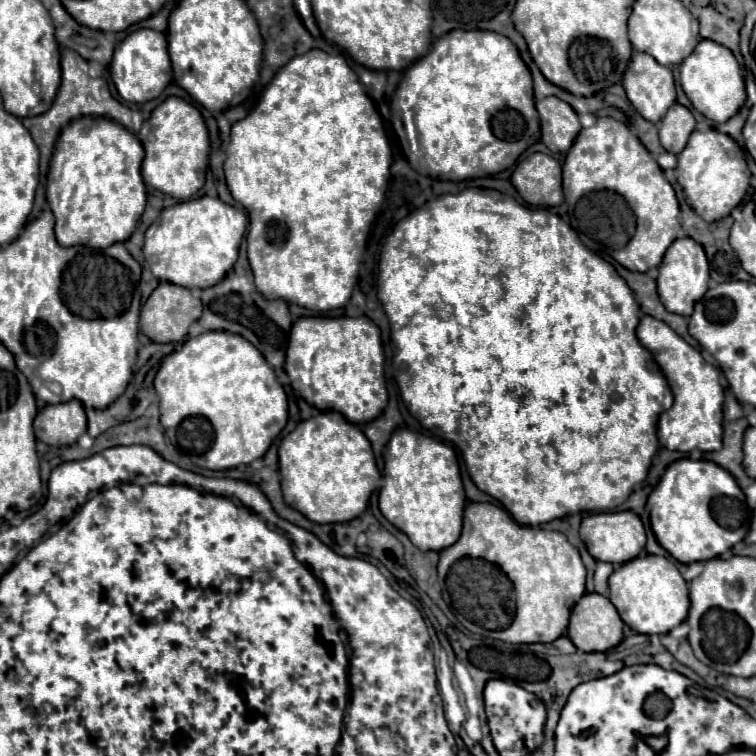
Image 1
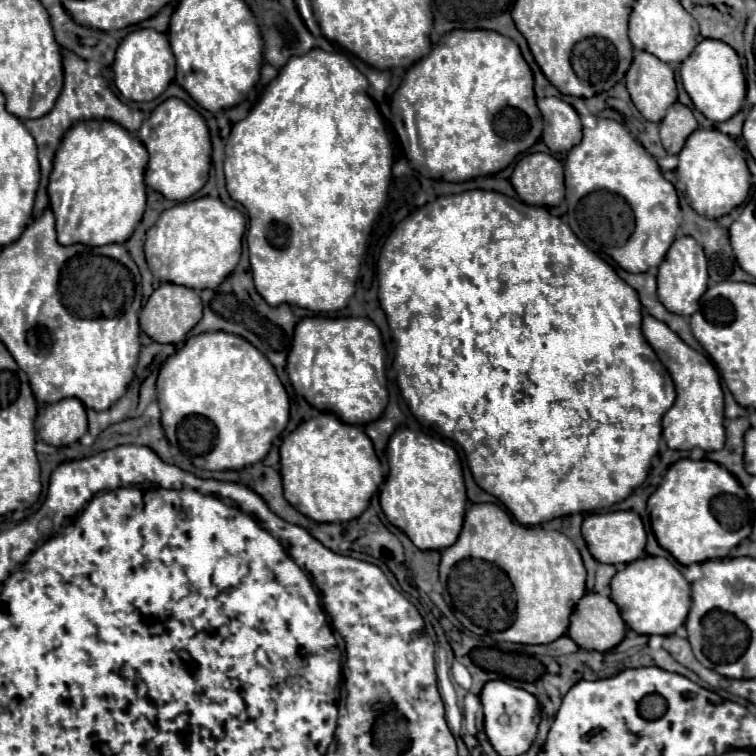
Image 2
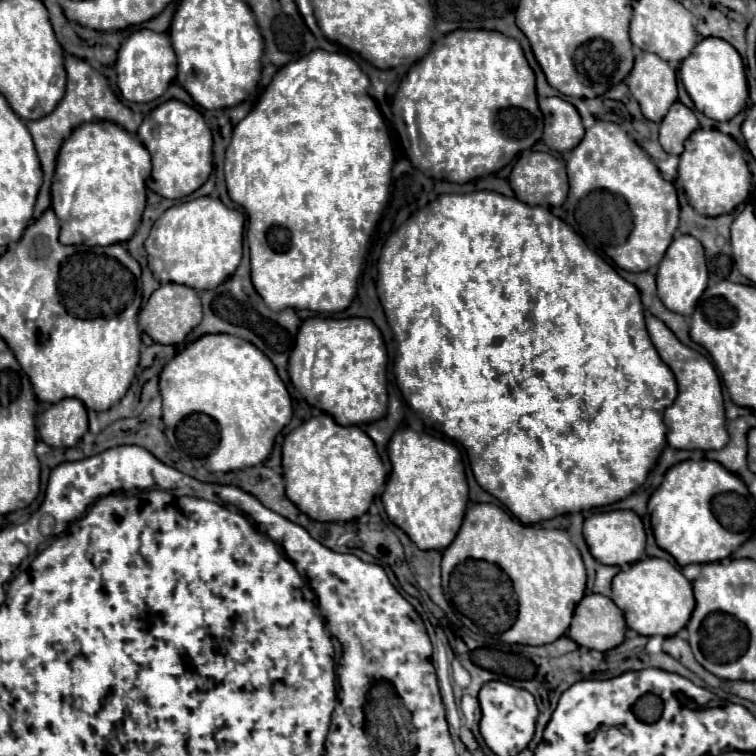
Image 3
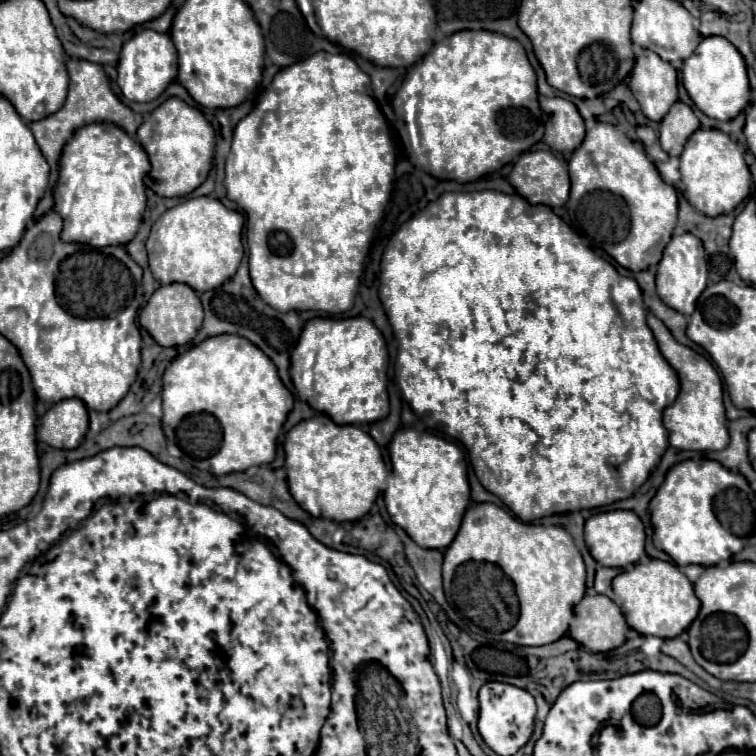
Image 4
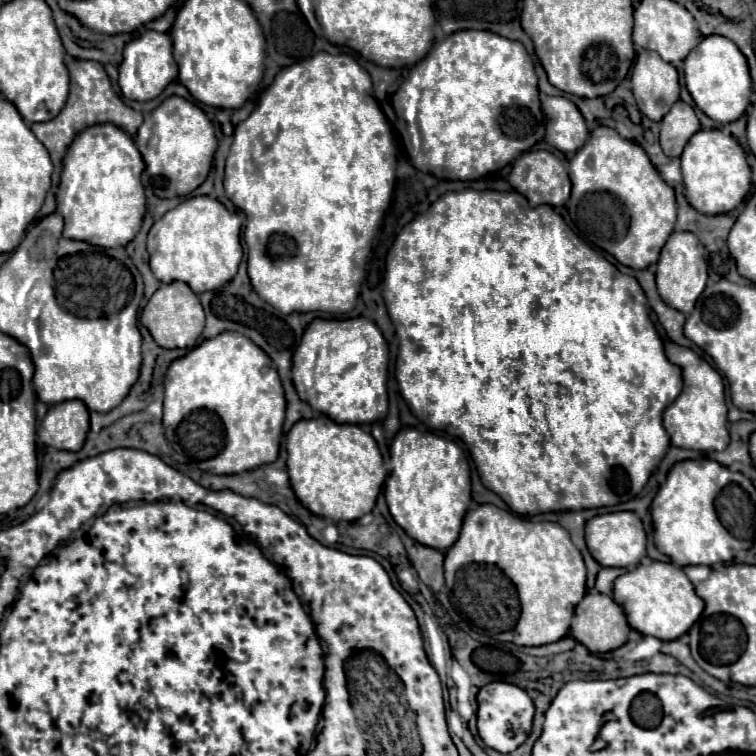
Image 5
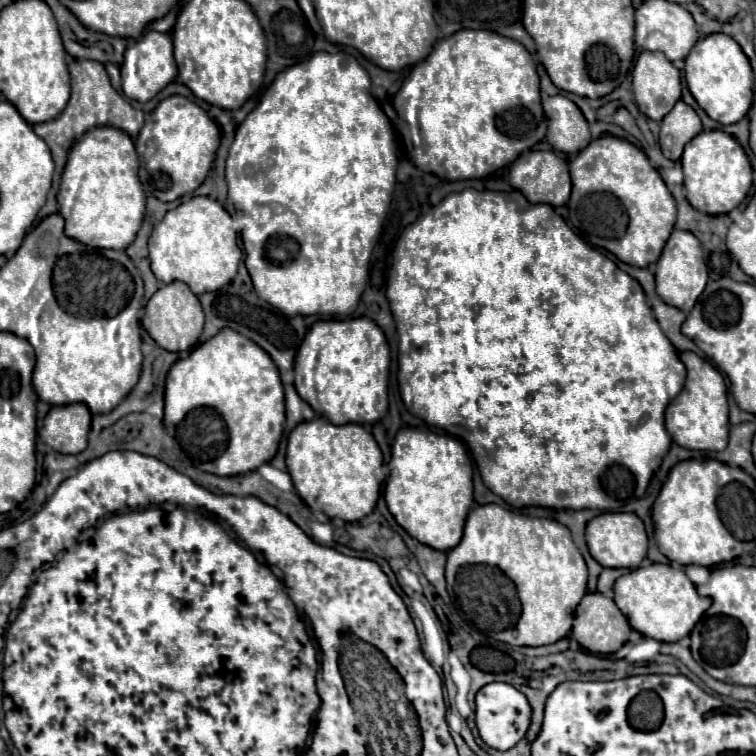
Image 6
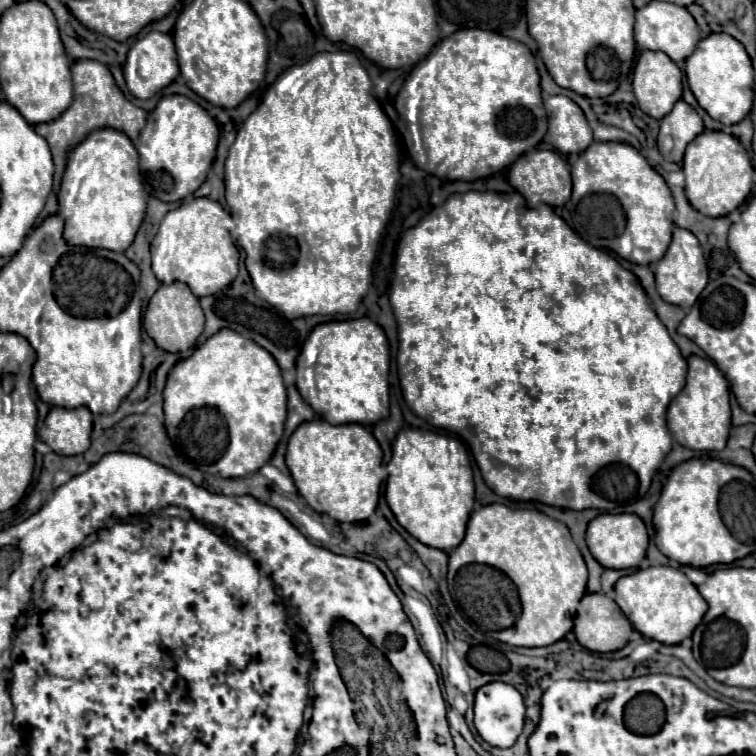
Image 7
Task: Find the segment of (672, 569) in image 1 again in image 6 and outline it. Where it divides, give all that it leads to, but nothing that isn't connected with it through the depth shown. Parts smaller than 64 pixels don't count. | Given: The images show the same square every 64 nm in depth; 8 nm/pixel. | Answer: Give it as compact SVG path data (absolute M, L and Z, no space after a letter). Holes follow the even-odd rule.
M652 563L620 576L614 584L614 602L634 630L660 642L682 640L708 610L708 600L696 592L696 586L688 580L683 567L670 563Z

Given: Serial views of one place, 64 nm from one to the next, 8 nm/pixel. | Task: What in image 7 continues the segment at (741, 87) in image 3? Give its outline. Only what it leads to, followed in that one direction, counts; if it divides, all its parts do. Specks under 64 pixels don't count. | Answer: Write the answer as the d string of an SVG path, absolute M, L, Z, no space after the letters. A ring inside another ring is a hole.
M712 34L698 42L692 56L686 60L686 78L698 104L724 126L738 124L752 108L754 70L744 46L728 34Z

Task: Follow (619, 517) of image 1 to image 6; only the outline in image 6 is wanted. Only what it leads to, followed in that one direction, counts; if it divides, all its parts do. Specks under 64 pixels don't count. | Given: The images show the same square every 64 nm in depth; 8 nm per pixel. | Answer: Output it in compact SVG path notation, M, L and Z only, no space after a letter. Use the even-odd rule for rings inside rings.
M600 514L592 518L586 526L586 540L594 560L600 560L604 568L638 568L640 562L646 558L648 550L648 536L644 530L642 520L636 514Z

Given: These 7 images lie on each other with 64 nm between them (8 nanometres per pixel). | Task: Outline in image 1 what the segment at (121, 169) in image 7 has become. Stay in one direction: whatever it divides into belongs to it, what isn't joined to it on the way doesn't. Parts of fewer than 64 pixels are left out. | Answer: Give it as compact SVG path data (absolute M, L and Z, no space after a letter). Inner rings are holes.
M84 116L72 120L62 130L46 178L46 200L56 218L56 240L60 246L82 244L90 248L107 248L132 236L147 203L147 191L140 174L142 160L144 148L140 140L114 120Z

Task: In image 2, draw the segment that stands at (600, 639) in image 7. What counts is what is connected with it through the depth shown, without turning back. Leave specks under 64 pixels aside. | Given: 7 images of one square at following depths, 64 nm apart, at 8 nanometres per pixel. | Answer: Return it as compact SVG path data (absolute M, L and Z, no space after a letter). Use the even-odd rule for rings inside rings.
M588 592L580 598L568 628L568 636L580 648L598 652L618 646L624 638L624 632L626 624L616 604L610 598L594 592Z

